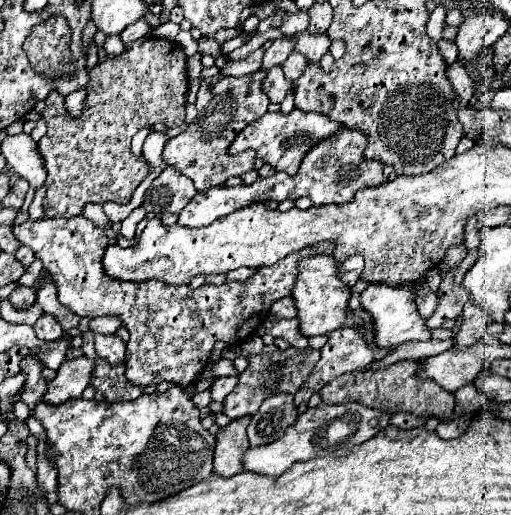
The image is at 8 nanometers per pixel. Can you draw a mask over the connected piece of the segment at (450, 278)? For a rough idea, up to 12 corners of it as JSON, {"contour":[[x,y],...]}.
{"contour":[[468,250],[462,262],[446,268],[436,292],[438,306],[426,318],[428,328],[456,320],[466,304],[460,288],[478,258]]}

